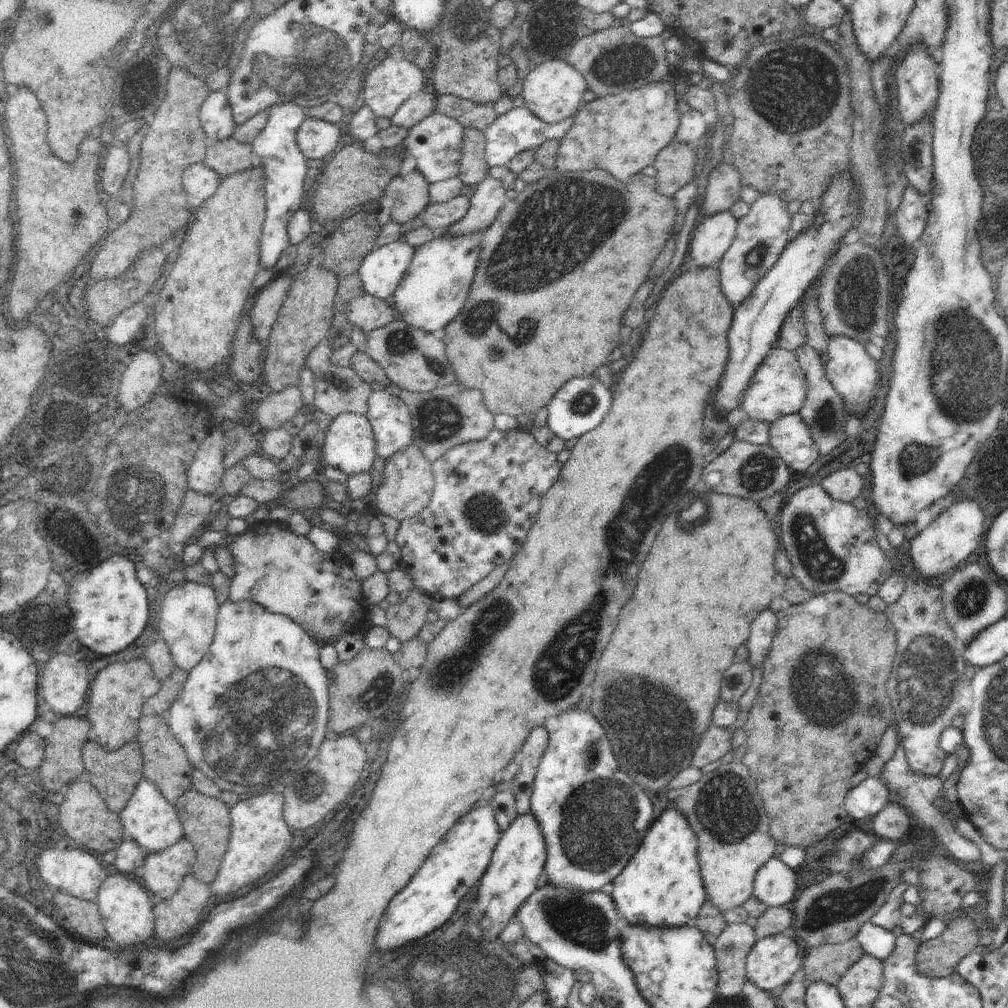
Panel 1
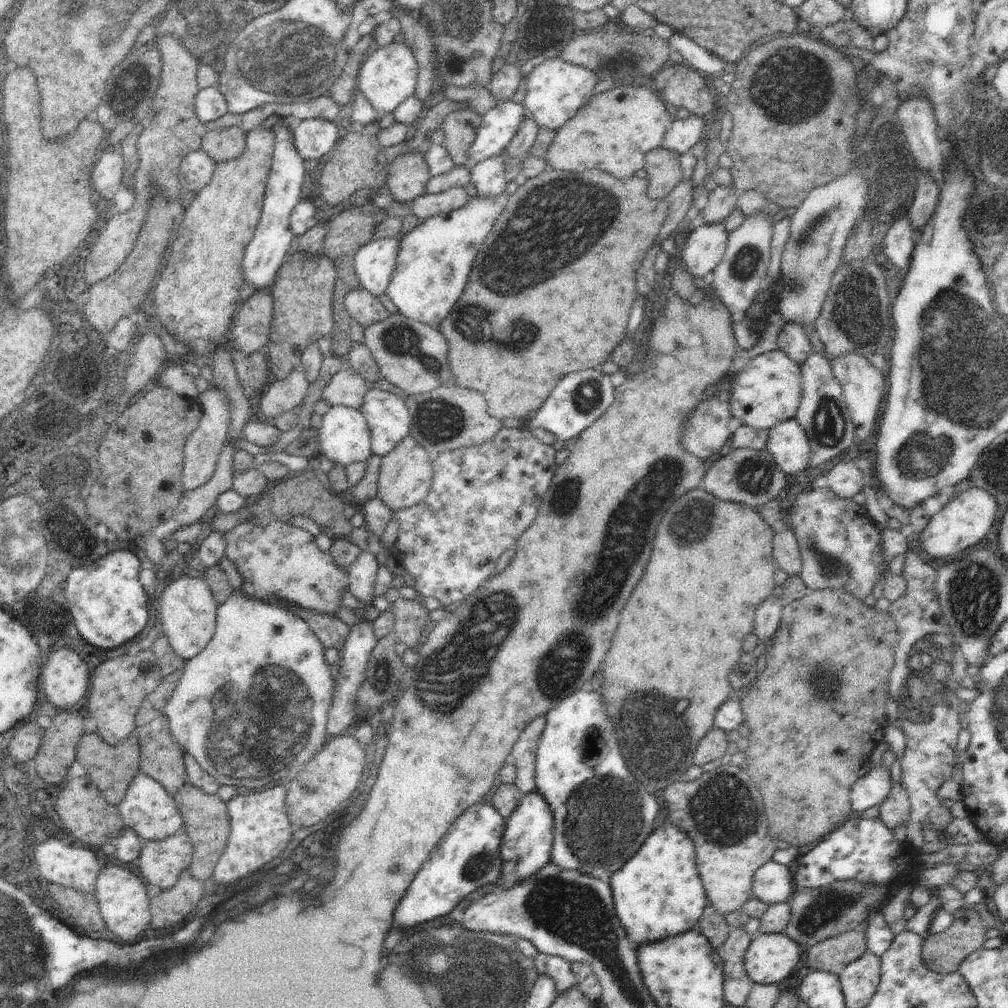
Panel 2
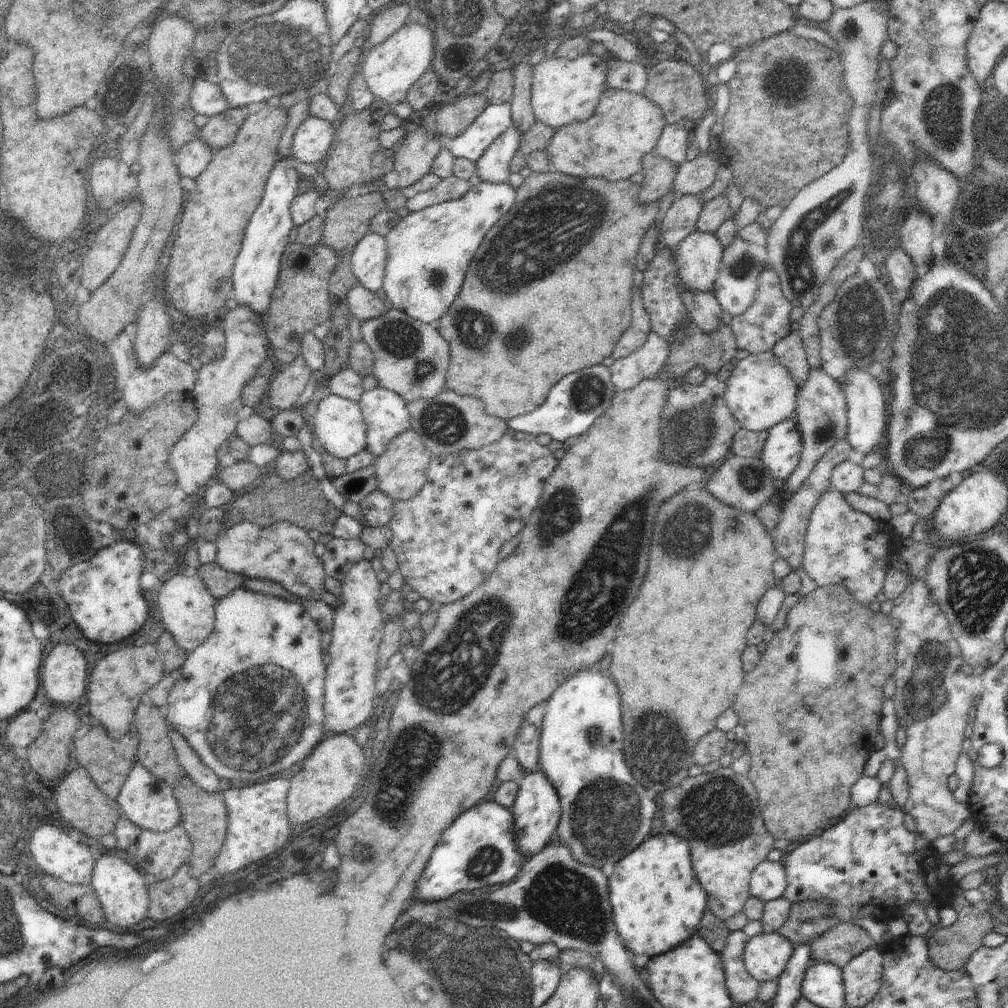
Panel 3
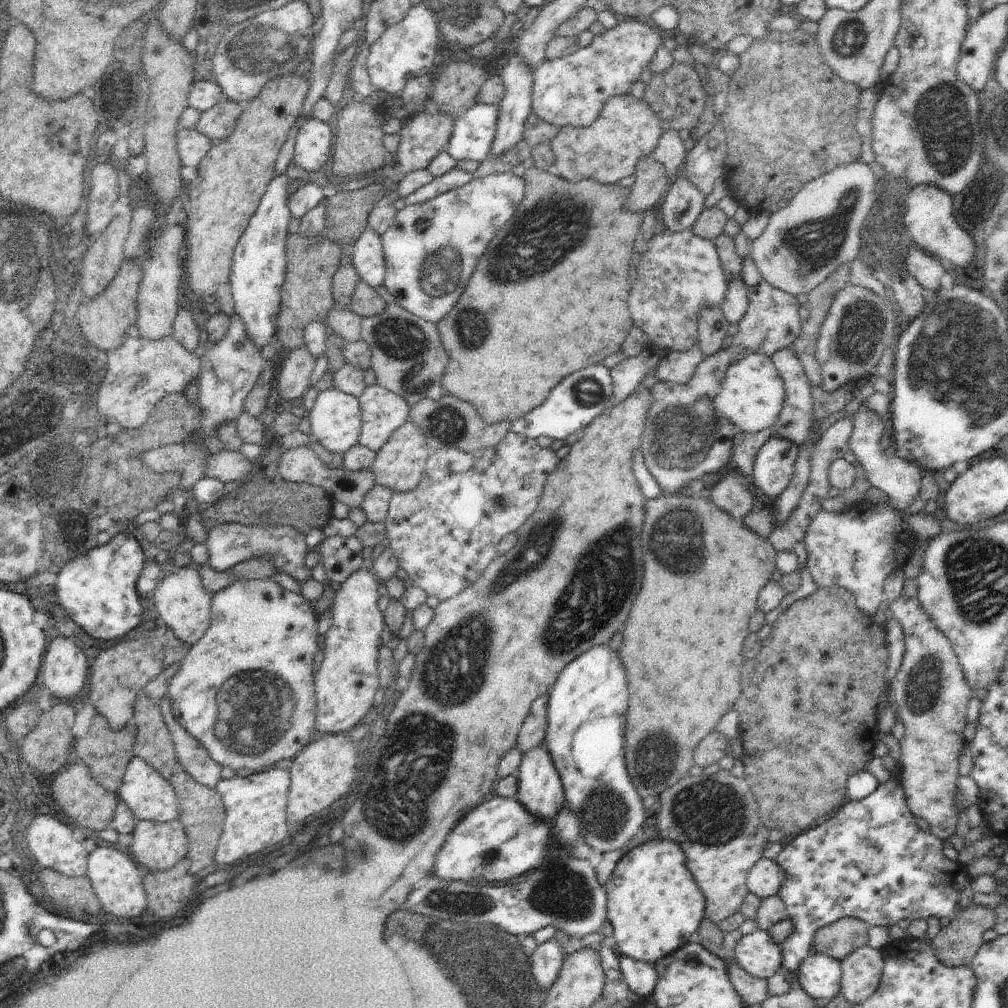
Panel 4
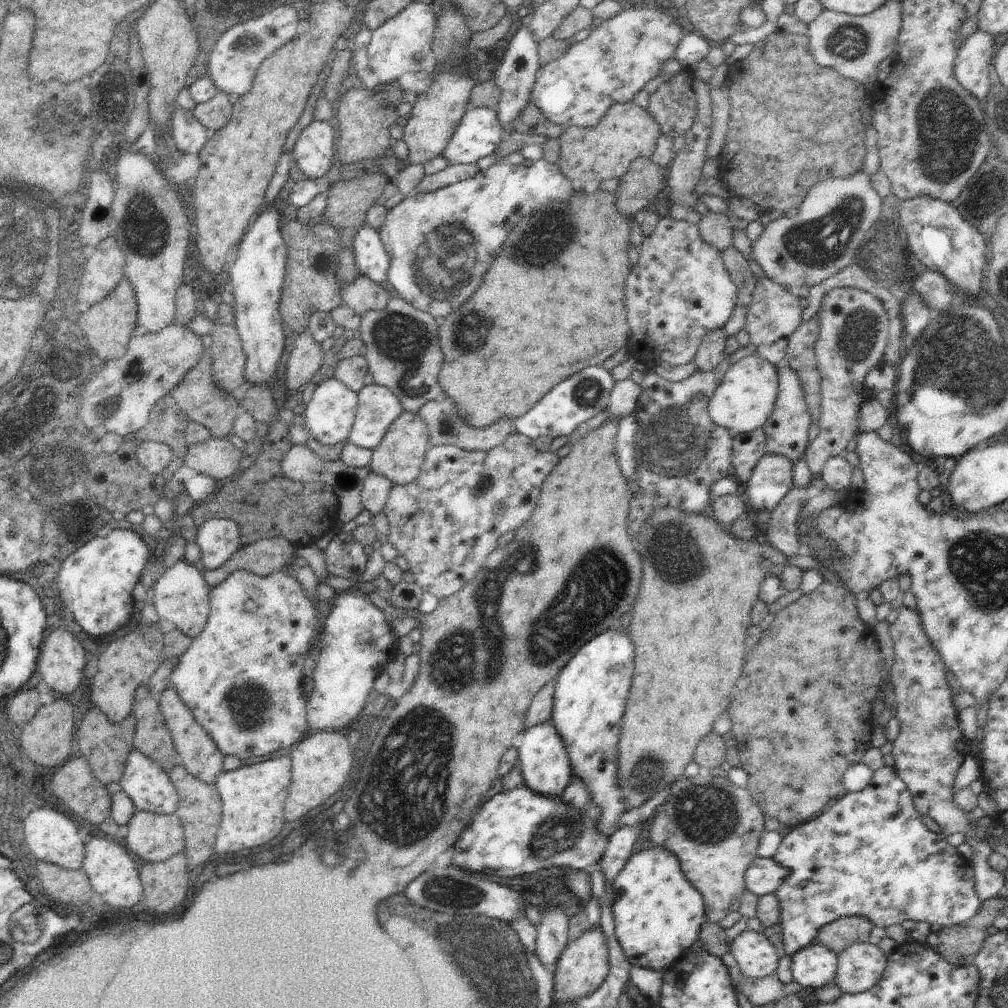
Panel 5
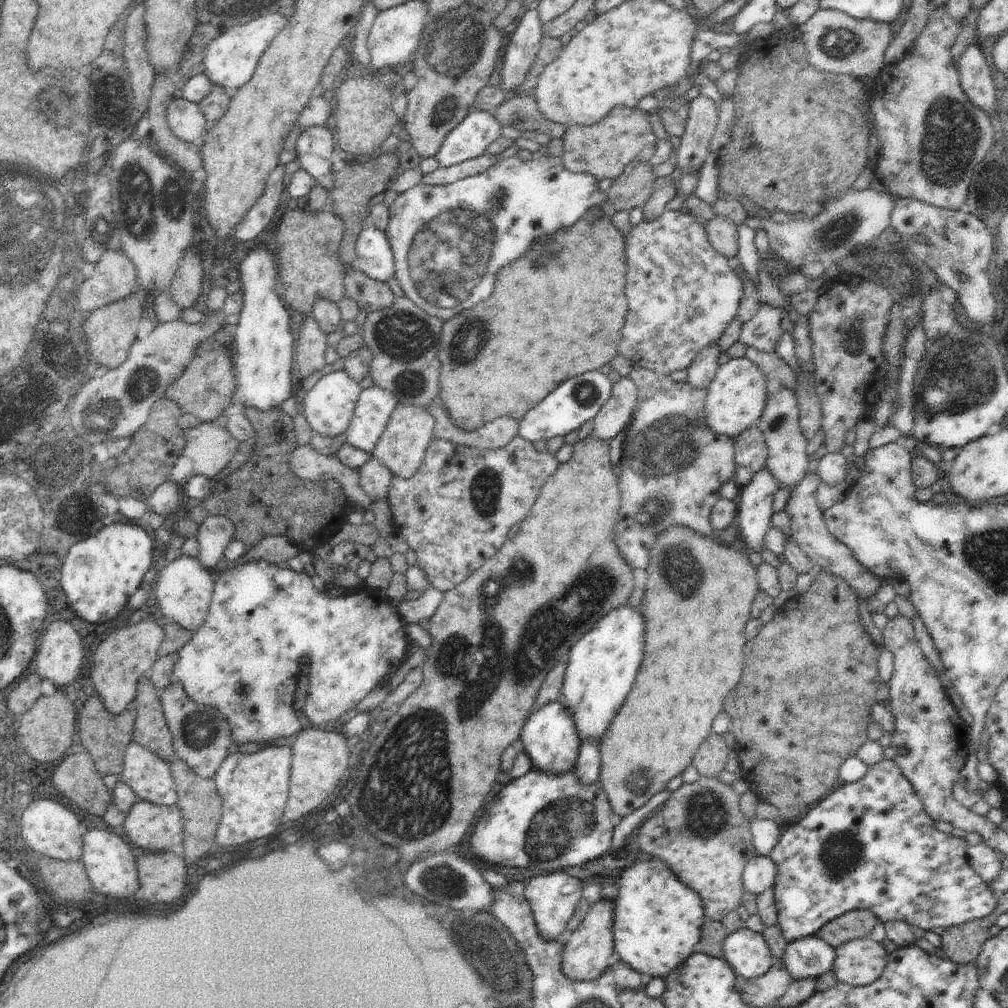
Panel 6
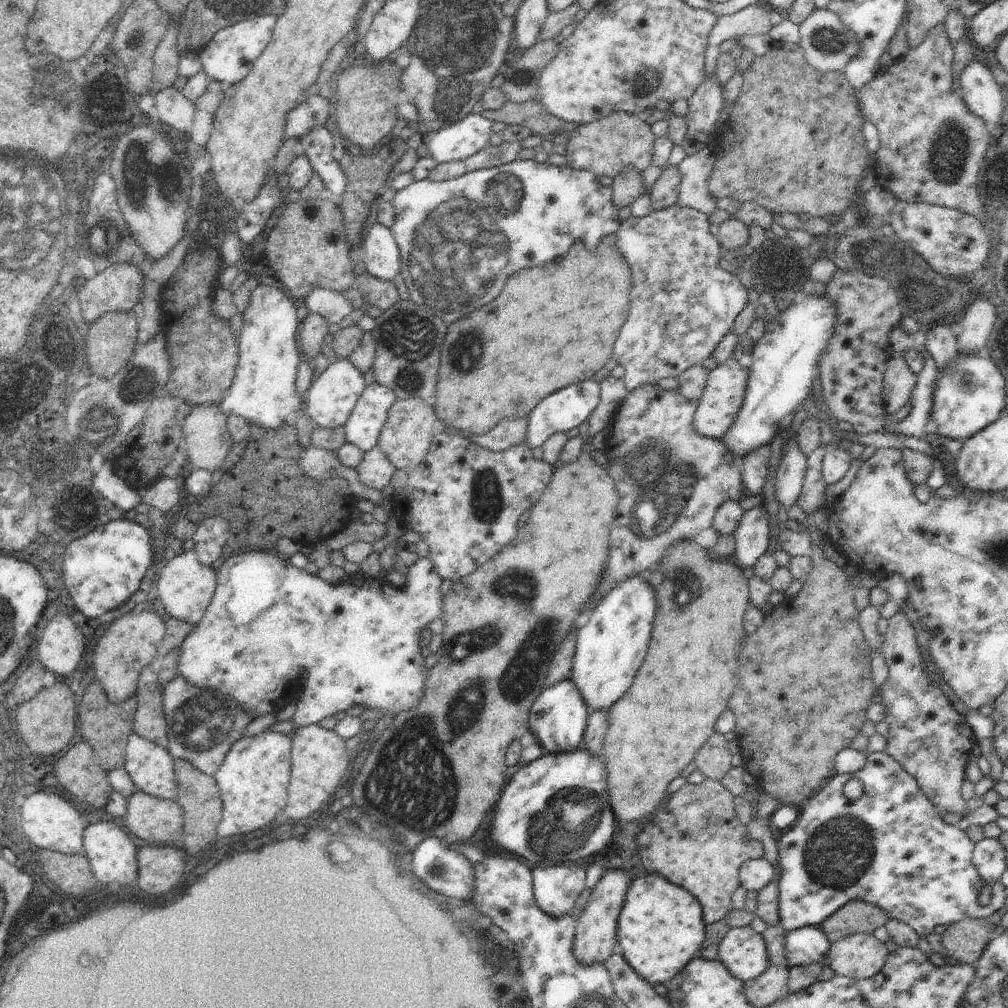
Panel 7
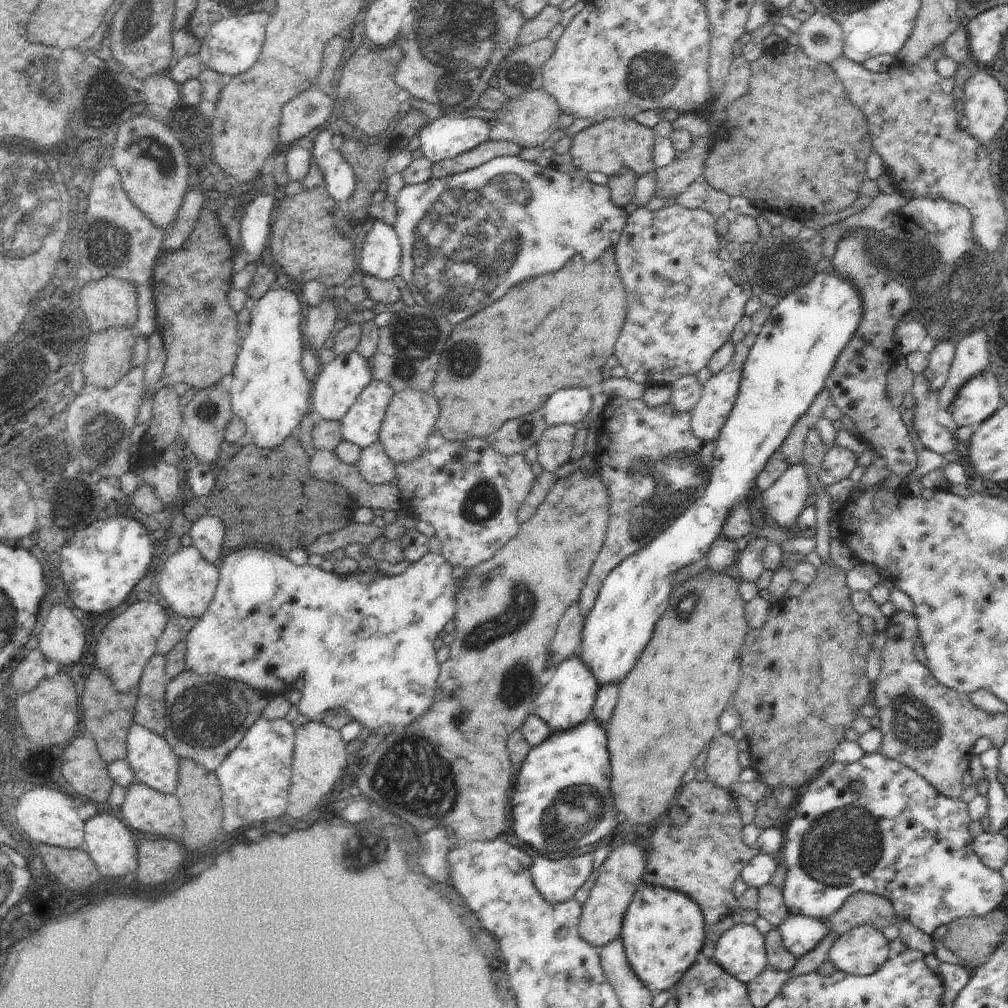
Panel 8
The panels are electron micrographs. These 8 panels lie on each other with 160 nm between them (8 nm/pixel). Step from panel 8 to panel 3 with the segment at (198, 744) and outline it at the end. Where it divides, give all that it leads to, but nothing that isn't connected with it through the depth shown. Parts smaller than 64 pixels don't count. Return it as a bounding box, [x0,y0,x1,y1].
[169,727,220,791]

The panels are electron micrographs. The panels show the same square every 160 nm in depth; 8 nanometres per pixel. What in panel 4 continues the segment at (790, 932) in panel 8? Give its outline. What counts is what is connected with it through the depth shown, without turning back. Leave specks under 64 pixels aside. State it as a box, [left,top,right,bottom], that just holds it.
[798,951,841,1004]

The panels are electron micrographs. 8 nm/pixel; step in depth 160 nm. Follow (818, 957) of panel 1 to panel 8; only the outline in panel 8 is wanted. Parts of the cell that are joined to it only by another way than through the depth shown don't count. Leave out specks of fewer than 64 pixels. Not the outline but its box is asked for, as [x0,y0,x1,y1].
[826,891,898,936]

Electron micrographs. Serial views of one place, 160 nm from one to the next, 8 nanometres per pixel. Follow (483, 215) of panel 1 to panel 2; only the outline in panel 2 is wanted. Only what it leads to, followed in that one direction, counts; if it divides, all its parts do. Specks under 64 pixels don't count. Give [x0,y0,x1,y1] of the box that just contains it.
[471,149,509,198]

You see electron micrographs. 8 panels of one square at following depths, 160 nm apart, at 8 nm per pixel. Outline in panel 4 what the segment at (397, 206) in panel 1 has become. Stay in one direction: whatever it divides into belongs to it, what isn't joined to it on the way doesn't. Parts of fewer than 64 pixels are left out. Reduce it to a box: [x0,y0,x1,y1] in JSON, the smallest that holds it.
[396,112,456,174]

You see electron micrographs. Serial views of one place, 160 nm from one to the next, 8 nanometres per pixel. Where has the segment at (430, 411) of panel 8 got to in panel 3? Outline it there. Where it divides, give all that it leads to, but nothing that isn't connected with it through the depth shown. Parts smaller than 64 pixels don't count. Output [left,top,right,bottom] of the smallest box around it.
[375,429,433,500]

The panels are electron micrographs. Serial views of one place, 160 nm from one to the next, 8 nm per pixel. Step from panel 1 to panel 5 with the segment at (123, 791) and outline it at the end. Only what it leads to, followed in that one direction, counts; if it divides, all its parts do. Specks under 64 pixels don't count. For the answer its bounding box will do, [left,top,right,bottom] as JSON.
[76,706,137,785]

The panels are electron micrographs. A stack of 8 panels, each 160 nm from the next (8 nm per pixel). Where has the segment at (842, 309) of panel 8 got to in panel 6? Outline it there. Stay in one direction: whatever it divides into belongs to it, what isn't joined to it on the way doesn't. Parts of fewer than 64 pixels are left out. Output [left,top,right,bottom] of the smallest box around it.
[559,602,644,748]

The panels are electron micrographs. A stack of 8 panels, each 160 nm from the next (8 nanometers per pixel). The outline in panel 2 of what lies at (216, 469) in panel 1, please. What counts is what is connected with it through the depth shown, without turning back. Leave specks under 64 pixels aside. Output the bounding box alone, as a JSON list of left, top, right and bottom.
[181,382,233,491]

